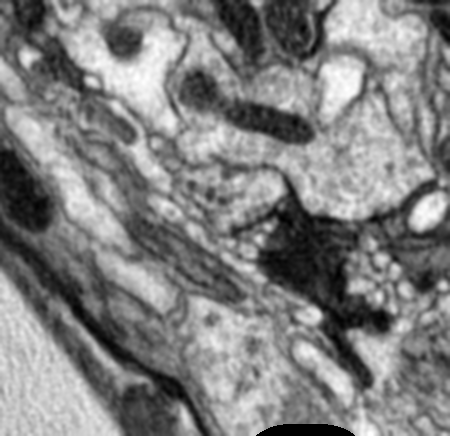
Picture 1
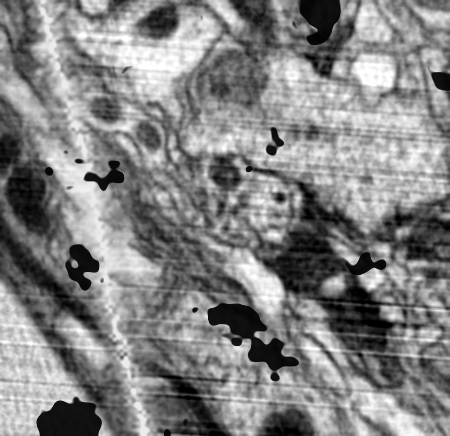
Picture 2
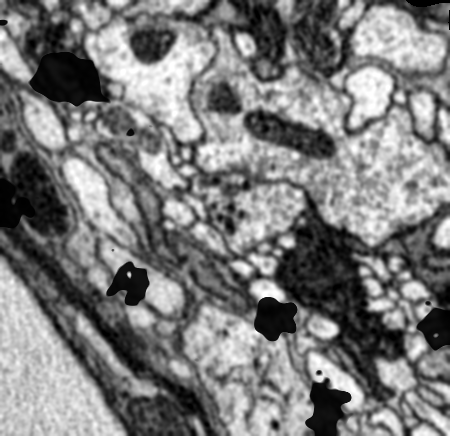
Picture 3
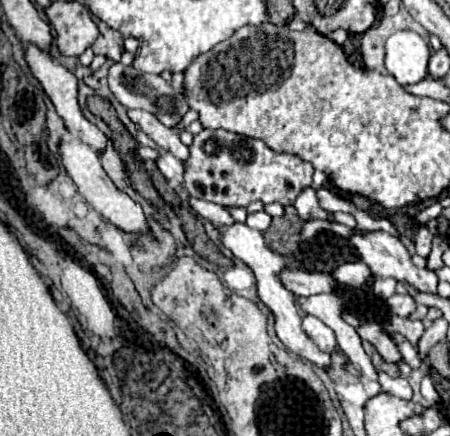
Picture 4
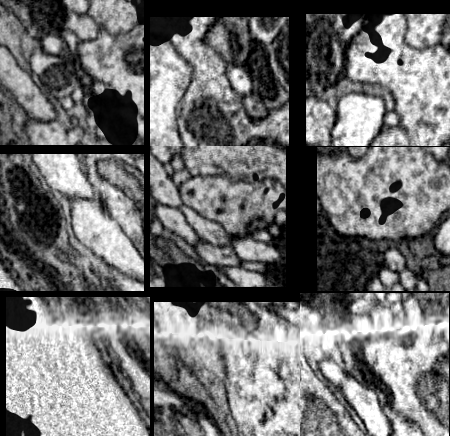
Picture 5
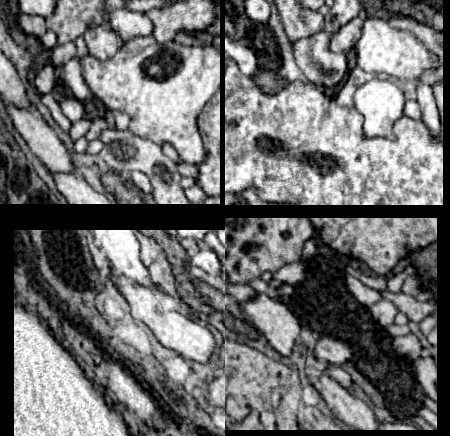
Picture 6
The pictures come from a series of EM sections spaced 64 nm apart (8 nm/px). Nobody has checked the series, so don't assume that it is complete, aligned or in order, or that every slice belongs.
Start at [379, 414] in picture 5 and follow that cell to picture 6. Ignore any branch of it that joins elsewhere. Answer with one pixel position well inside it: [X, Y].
[357, 414]

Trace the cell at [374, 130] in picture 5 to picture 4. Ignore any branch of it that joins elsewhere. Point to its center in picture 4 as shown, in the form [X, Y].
[407, 55]

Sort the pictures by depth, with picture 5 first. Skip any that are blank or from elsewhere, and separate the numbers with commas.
5, 1, 3, 6, 2, 4

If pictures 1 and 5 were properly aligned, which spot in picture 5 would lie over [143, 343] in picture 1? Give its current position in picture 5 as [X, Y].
[172, 363]

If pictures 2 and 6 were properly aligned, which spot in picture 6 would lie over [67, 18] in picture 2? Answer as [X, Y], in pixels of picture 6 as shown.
[76, 60]

